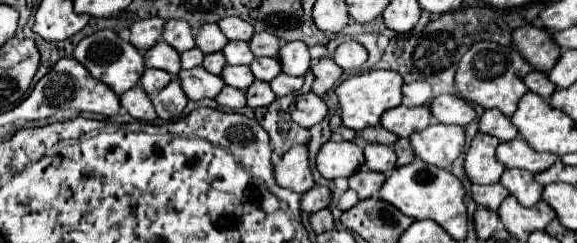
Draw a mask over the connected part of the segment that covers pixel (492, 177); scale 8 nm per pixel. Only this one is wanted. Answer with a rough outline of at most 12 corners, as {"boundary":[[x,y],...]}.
{"boundary":[[477,134],[465,156],[473,184],[499,182],[505,164],[495,156],[501,142]]}

